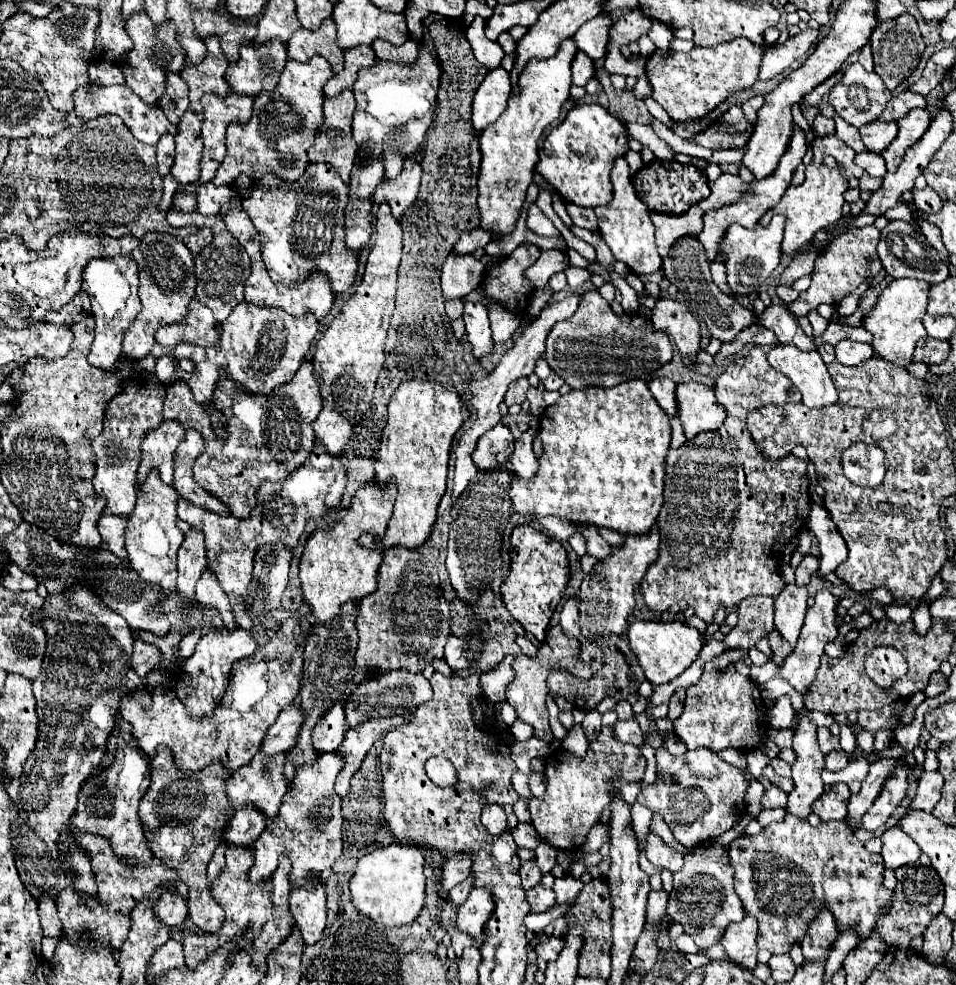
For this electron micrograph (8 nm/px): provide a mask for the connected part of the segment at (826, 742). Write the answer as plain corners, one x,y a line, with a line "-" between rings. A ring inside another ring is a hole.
820,727
818,729
818,743
820,743
820,749
822,749
824,755
826,753
832,753
834,749
842,749
838,737
830,735
830,729
826,729
826,727

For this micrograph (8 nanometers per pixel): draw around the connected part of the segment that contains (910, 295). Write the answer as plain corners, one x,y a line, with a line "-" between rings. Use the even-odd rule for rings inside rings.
894,279
882,293
878,299
878,305
874,307
872,313
868,313
862,321
862,325
866,325
866,329
874,335
874,351
886,359
892,361
900,367
906,367
912,363
912,353
914,347
920,339
928,337
926,327
922,323
922,317
926,315
926,297
930,293
930,285
926,285
926,281
918,281
918,279

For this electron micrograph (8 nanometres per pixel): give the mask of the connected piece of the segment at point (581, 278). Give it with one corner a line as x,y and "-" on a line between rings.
569,266
563,272
567,277
568,286
573,289
578,289
591,276
589,271
574,266

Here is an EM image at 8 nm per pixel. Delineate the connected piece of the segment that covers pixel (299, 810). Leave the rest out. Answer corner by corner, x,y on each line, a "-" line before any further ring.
324,753
314,765
304,765
296,771
296,777
292,781
290,793
284,795
284,801
280,805
280,811
274,821
268,823
268,827
262,831
262,835
254,843
254,865
248,871
248,881
258,885
258,881
266,881
272,877
272,873
278,867
278,857
286,855
292,861
290,871
290,887
292,889
314,889
312,877
320,877
322,869
330,869
332,863
342,853
342,815
340,815
340,797
334,793
334,781
342,769
342,757
334,753

